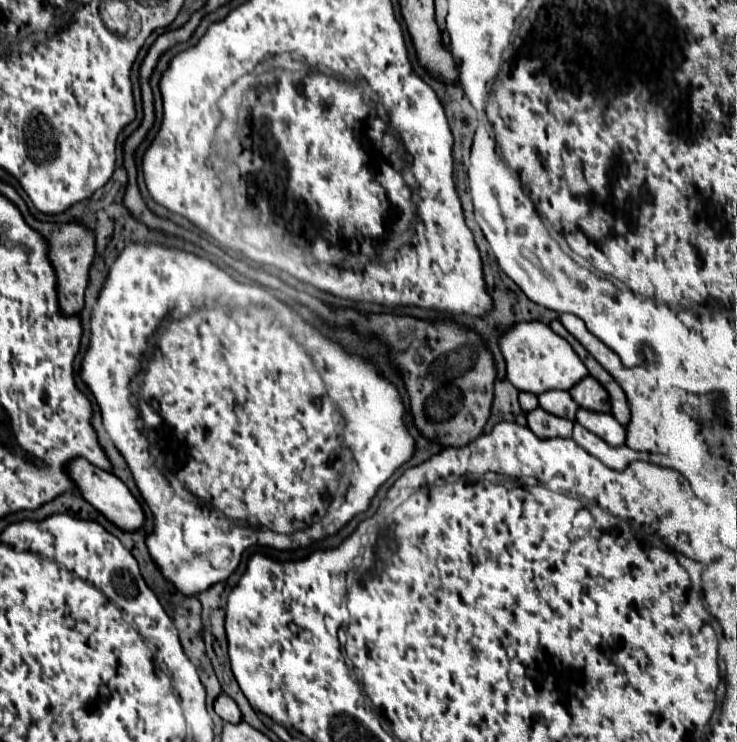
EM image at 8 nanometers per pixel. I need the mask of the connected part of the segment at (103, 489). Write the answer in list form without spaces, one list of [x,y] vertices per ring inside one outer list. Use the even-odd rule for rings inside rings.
[[[74,459],[70,463],[70,477],[74,479],[74,483],[78,483],[80,495],[88,503],[92,503],[108,521],[118,525],[122,531],[136,531],[146,523],[146,515],[142,511],[142,505],[138,503],[138,499],[130,493],[130,489],[116,475],[110,475],[108,471],[94,467],[86,459]]]

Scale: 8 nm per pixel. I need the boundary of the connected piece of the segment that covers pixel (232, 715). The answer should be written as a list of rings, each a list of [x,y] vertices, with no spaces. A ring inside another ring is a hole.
[[[220,695],[214,703],[214,711],[228,723],[240,723],[242,721],[242,715],[240,715],[240,709],[238,705],[234,703],[234,699],[230,699],[228,695]]]

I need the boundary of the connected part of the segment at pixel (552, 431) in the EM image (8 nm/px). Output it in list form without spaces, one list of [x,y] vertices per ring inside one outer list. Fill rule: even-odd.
[[[540,407],[530,411],[526,415],[526,419],[528,419],[528,427],[532,429],[532,433],[542,437],[542,439],[570,437],[572,435],[572,421],[556,417],[556,415],[550,415],[550,413],[542,411]]]

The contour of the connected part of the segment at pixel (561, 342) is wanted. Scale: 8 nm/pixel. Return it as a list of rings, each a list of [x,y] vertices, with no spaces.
[[[522,321],[514,323],[498,339],[500,351],[506,361],[506,379],[514,383],[518,391],[540,395],[542,391],[552,389],[570,390],[578,381],[588,377],[588,371],[580,357],[574,353],[570,343],[556,335],[550,325],[540,321]]]

